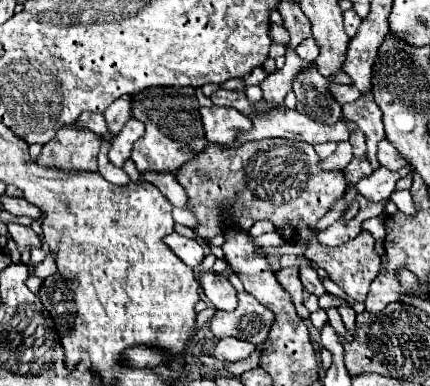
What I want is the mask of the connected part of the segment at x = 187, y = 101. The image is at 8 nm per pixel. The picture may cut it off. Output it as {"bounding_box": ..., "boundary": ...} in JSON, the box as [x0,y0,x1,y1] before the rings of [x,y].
{"bounding_box":[132,88,208,174],"boundary":[[[148,88],[134,94],[132,116],[146,124],[146,134],[134,144],[132,160],[138,172],[170,172],[176,174],[188,160],[196,156],[194,150],[208,146],[206,132],[202,128],[198,98],[196,96],[170,96],[170,94],[196,94],[194,88]]]}

